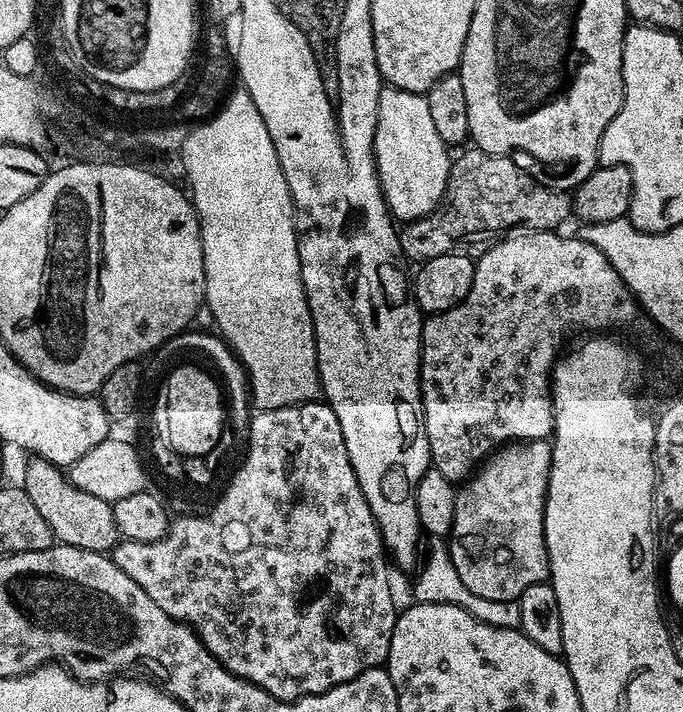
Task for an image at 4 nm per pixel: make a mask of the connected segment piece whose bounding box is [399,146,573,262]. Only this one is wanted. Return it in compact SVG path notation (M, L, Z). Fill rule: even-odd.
M475 146L469 149L469 152L453 159L452 169L448 172L448 185L440 205L429 216L424 216L421 220L409 220L399 229L400 251L407 259L409 256L410 259L416 260L415 262L423 262L451 252L476 254L513 234L523 231L551 232L559 229L559 224L567 216L573 215L572 202L567 191L548 188L535 175L527 176L512 161L515 159L511 155L495 156Z

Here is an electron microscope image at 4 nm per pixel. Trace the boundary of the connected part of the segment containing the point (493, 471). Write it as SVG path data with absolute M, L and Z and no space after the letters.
M548 440L508 442L497 447L457 491L448 552L458 578L478 598L516 600L526 586L549 579L544 500L551 465L552 445Z

